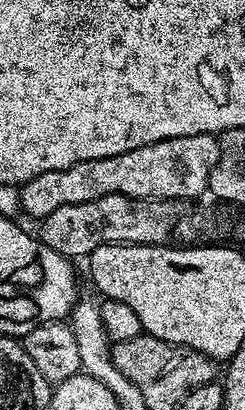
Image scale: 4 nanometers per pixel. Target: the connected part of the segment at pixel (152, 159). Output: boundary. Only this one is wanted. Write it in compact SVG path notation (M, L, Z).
M217 135L171 137L167 141L131 149L131 153L119 153L115 157L83 161L67 169L39 173L39 177L20 184L21 211L29 214L34 221L40 221L46 215L55 213L59 205L95 201L108 195L126 195L150 201L197 199L206 194L211 169L215 169L219 161L220 148Z

